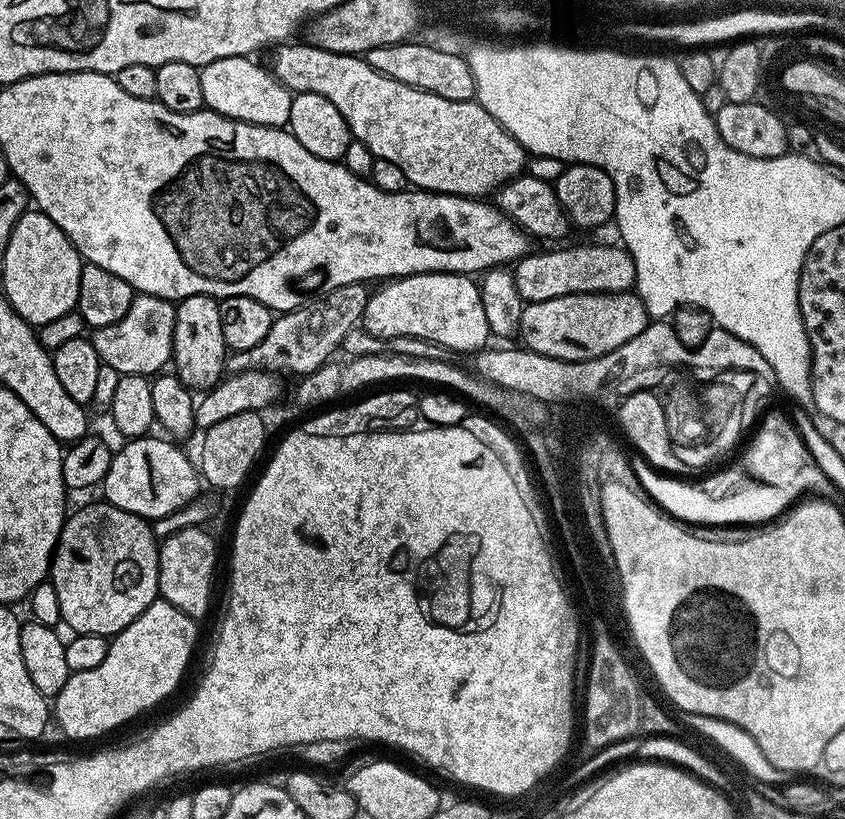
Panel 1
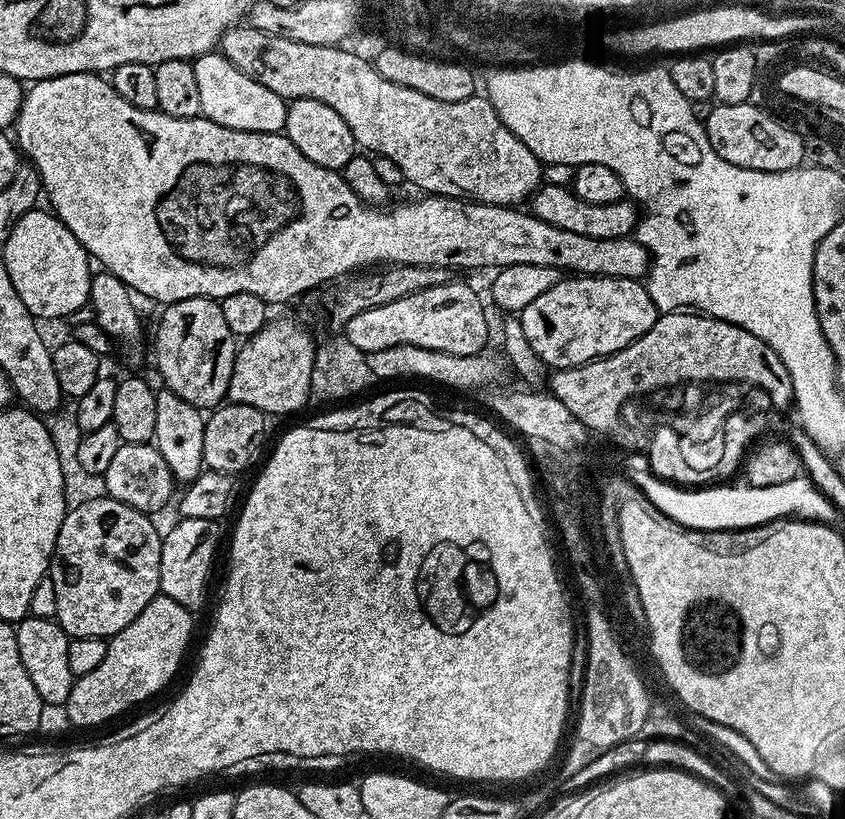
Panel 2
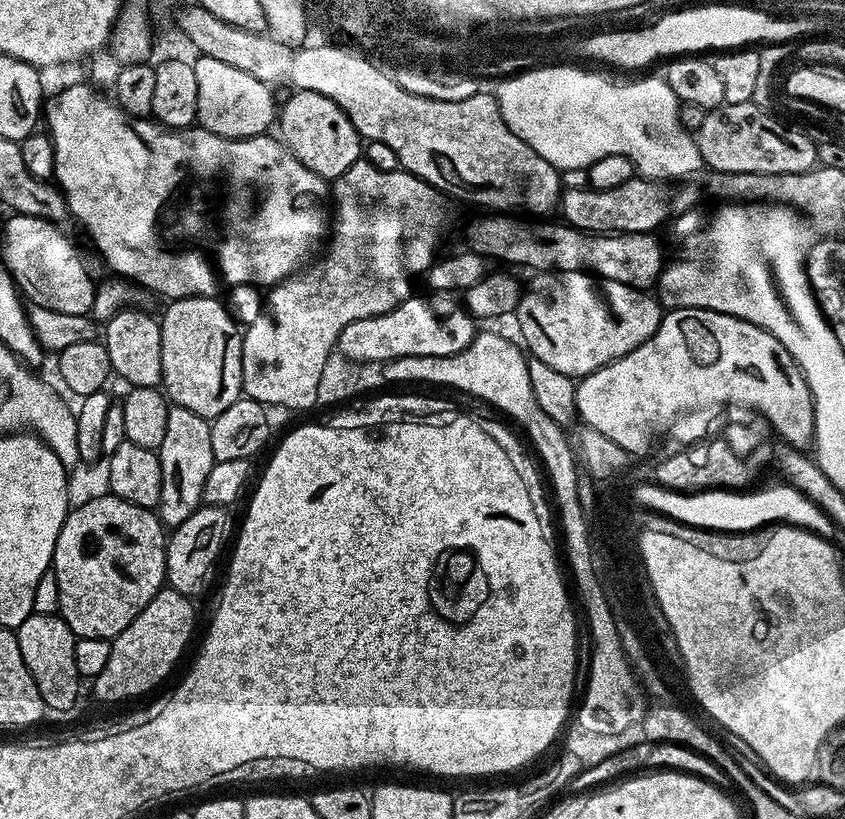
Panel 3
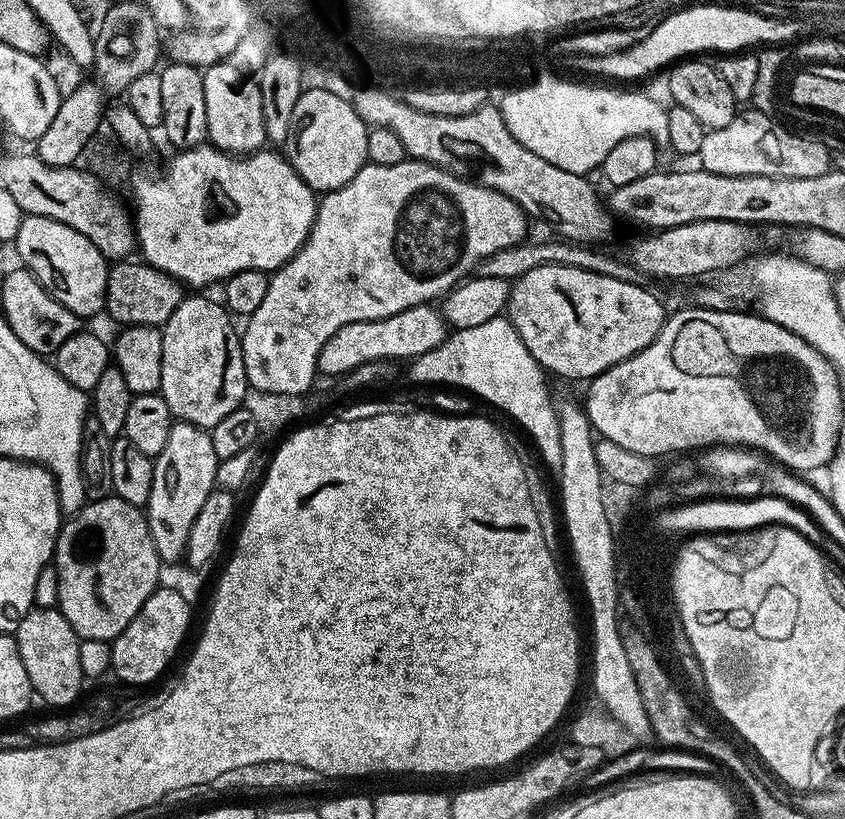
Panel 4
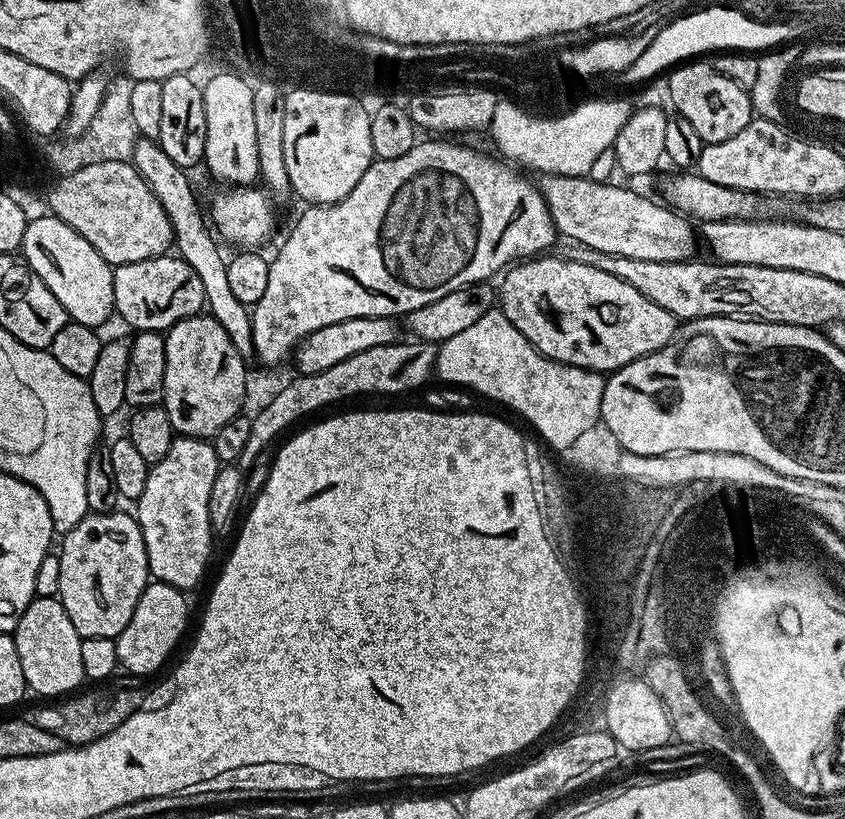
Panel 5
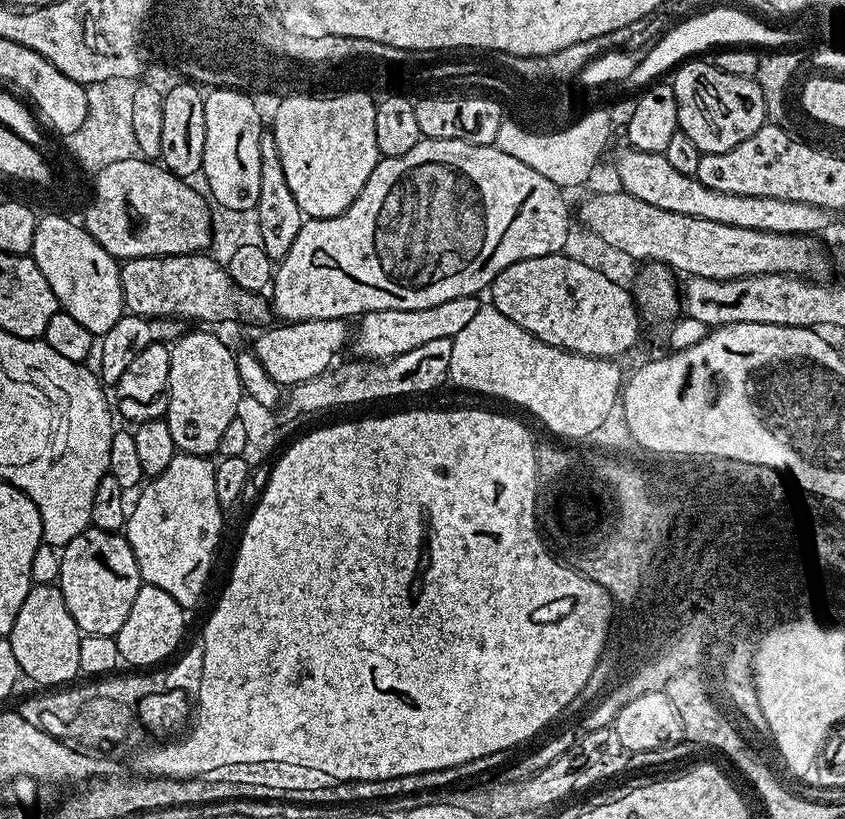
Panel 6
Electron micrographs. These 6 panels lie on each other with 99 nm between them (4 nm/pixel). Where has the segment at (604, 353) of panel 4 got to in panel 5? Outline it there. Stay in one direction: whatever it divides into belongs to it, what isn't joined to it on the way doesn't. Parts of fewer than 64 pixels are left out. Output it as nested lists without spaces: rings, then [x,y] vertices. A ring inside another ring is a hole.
[[[544,254],[539,258],[529,258],[523,262],[517,262],[511,265],[511,267],[503,273],[502,279],[504,279],[504,281],[498,284],[499,311],[506,314],[508,321],[510,321],[543,356],[550,357],[551,360],[558,361],[560,364],[574,365],[601,374],[610,374],[622,366],[637,360],[638,357],[664,348],[676,335],[678,321],[674,314],[670,314],[670,310],[662,310],[662,306],[658,306],[658,302],[650,302],[650,298],[642,298],[642,294],[638,294],[638,290],[634,290],[634,286],[630,286],[630,282],[622,282],[622,278],[614,278],[614,274],[606,274],[606,270],[594,270],[594,266],[582,266],[582,262],[561,260],[559,255],[556,254]]]

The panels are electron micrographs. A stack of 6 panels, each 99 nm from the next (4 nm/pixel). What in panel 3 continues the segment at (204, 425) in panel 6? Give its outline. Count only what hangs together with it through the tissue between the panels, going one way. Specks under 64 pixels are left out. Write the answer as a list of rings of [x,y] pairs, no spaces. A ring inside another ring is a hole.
[[[215,295],[183,296],[181,300],[172,300],[164,316],[159,317],[163,391],[175,407],[194,410],[194,414],[209,422],[242,396],[242,332],[227,307],[216,299]]]

